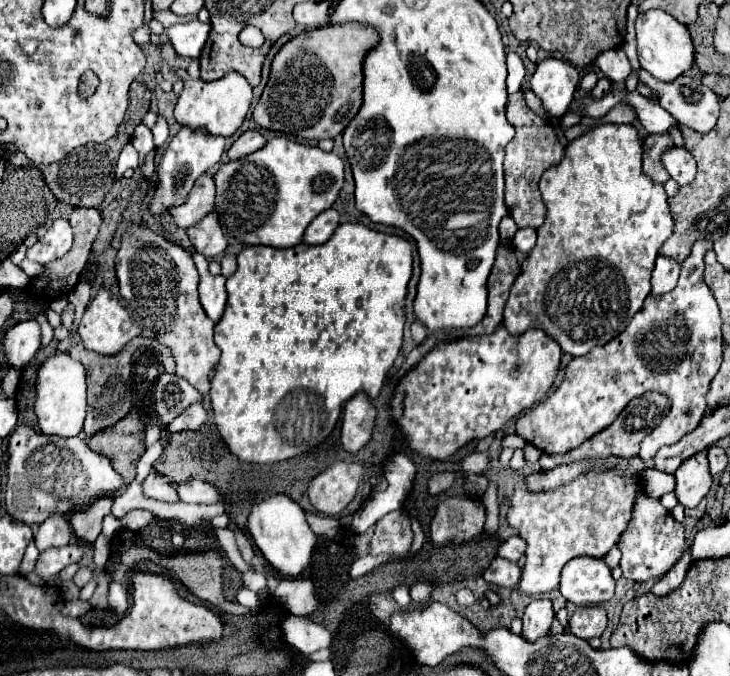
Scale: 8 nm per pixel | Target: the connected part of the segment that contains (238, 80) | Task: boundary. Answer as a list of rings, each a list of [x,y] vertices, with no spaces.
[[[172,67],[171,71],[176,78],[183,80],[185,83],[185,89],[179,95],[177,105],[175,105],[175,119],[181,125],[207,127],[207,131],[211,131],[213,135],[223,135],[223,137],[233,135],[243,125],[245,115],[251,107],[253,87],[247,83],[247,79],[241,73],[231,71],[231,73],[223,75],[219,81],[205,83],[201,79],[190,78],[183,69]]]

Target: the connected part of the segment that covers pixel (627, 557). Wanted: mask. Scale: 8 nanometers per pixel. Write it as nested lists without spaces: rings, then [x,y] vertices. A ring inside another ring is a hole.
[[[641,493],[635,497],[631,521],[617,545],[623,553],[621,557],[623,577],[641,583],[641,581],[657,579],[665,575],[677,563],[677,559],[683,555],[683,549],[685,549],[685,531],[683,531],[683,525],[677,523],[657,499]]]

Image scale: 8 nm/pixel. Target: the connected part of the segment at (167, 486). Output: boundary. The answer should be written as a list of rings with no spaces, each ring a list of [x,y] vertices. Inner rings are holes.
[[[151,471],[149,477],[143,481],[143,495],[149,497],[149,499],[155,499],[155,501],[177,501],[177,491],[173,489],[171,483],[165,481],[163,475]]]

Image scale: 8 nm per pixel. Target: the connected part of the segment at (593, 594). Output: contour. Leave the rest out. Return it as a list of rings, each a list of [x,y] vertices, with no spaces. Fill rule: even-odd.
[[[575,557],[563,567],[559,589],[575,605],[597,605],[613,597],[615,579],[603,559]]]

